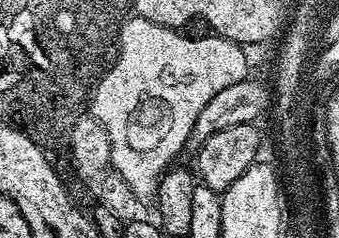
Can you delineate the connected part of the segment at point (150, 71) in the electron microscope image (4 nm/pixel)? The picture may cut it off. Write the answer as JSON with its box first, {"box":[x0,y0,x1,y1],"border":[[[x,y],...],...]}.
{"box":[98,16,247,200],"border":[[[137,16],[122,26],[126,29],[126,38],[122,38],[122,62],[118,62],[118,70],[102,82],[98,104],[100,116],[106,117],[110,130],[116,132],[116,141],[112,144],[113,169],[146,200],[157,191],[158,179],[168,164],[165,162],[170,161],[182,145],[187,145],[200,112],[204,112],[204,104],[208,104],[216,92],[228,88],[228,84],[247,81],[246,54],[239,43],[227,38],[185,38],[177,29],[152,24]]]}

